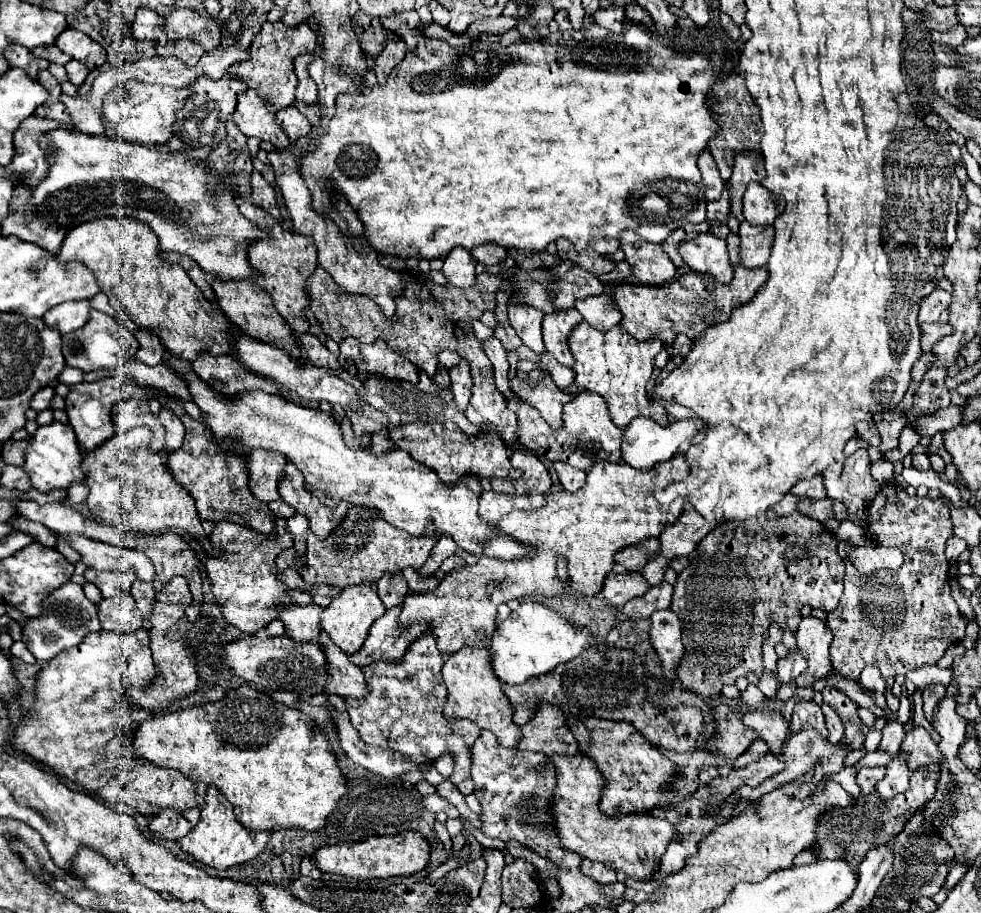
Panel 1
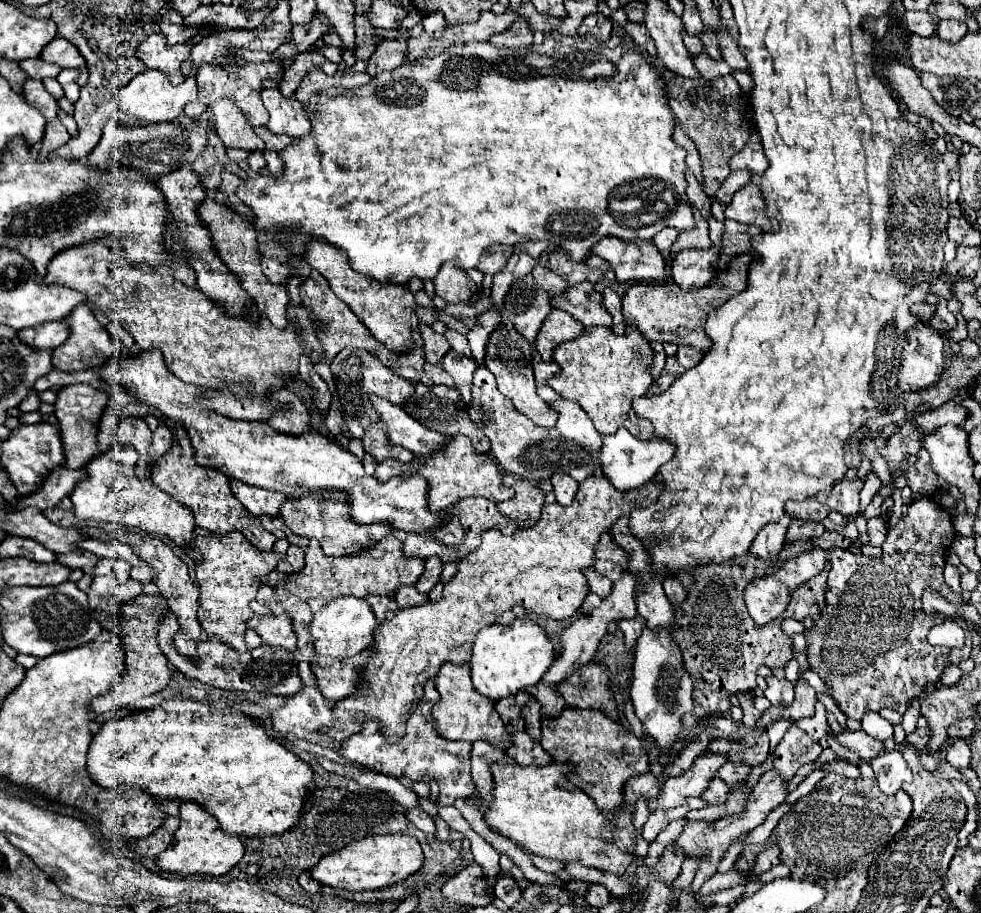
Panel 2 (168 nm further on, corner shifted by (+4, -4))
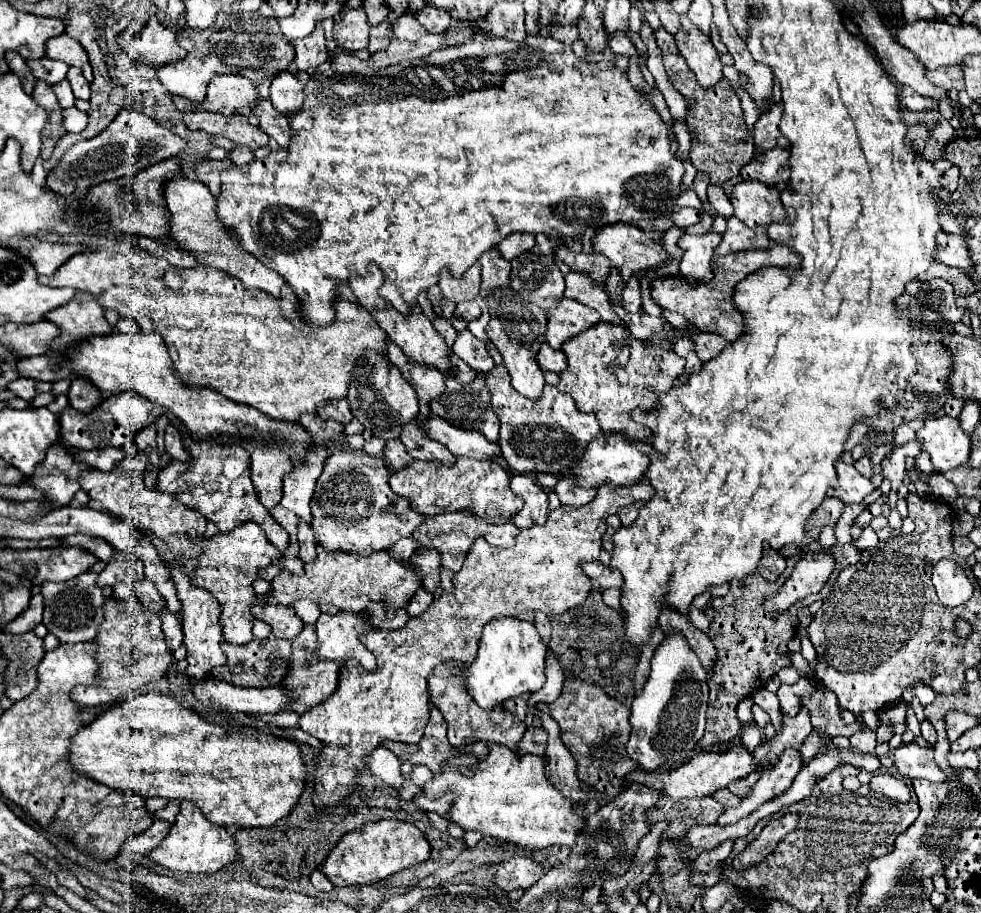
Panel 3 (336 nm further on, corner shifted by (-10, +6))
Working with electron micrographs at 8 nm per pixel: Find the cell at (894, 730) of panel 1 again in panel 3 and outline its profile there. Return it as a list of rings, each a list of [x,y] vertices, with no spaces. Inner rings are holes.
[[[809,675],[813,693],[801,697],[801,707],[805,707],[811,715],[811,725],[815,731],[821,731],[825,737],[835,735],[853,735],[859,729],[867,729],[863,723],[845,725],[839,715],[839,703],[837,697],[833,697],[833,691],[829,691],[821,681],[817,681],[815,675]]]

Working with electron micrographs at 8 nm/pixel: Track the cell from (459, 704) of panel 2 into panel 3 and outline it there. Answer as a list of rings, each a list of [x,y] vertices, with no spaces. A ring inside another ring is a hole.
[[[443,663],[439,667],[435,667],[435,671],[431,671],[429,679],[429,701],[441,711],[441,715],[447,721],[447,739],[453,747],[461,747],[461,745],[471,745],[477,741],[485,741],[485,743],[499,743],[509,747],[511,751],[517,751],[517,741],[523,737],[527,725],[519,719],[515,719],[515,715],[507,715],[507,711],[503,711],[501,707],[495,707],[495,711],[483,711],[479,705],[471,703],[471,697],[467,695],[467,689],[463,689],[463,677],[455,675],[455,663]]]

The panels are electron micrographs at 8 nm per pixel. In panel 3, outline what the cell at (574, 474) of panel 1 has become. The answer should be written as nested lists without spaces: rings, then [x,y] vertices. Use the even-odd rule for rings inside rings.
[[[559,479],[559,483],[555,485],[555,493],[559,497],[559,501],[563,505],[571,505],[571,507],[583,507],[589,501],[593,501],[597,489],[587,489],[583,491],[583,487],[575,487],[573,483],[567,483],[567,479]]]

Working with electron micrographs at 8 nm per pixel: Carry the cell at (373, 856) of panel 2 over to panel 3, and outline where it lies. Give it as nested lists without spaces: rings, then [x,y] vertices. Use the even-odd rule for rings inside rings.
[[[379,819],[375,823],[367,823],[365,827],[343,835],[341,841],[331,849],[325,863],[321,865],[321,873],[335,887],[377,883],[401,869],[427,861],[429,853],[431,853],[431,847],[427,839],[413,823],[403,823],[397,819]]]

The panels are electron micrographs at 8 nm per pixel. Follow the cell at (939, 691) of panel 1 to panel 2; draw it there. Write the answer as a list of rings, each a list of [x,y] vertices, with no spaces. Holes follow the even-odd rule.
[[[921,717],[917,723],[917,729],[907,737],[907,743],[913,745],[917,751],[925,751],[927,741],[929,741],[929,725],[927,725],[927,719]]]

